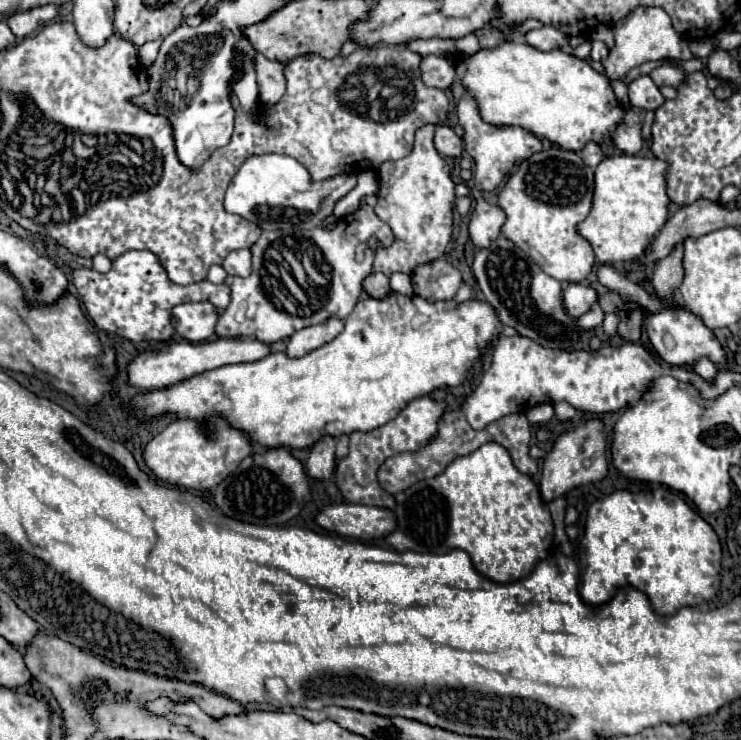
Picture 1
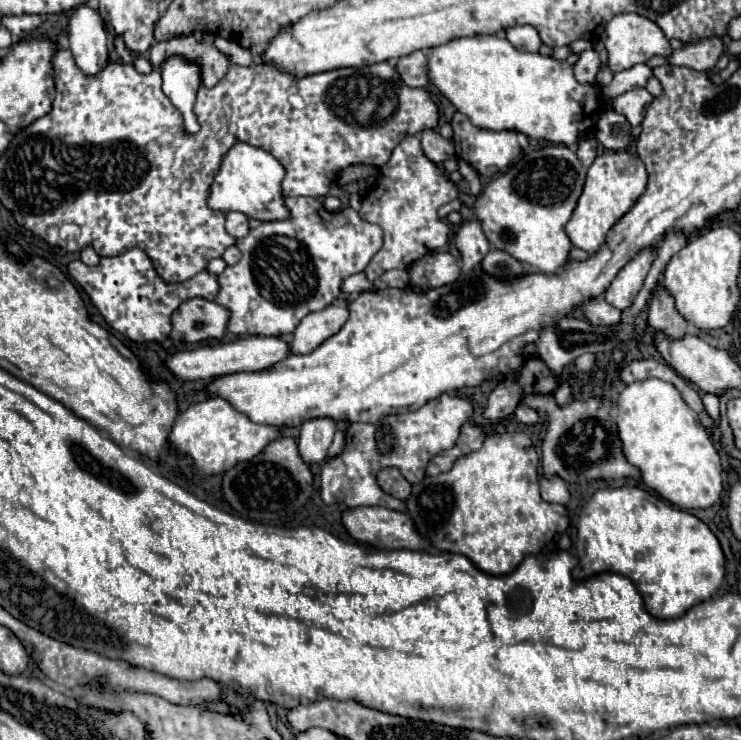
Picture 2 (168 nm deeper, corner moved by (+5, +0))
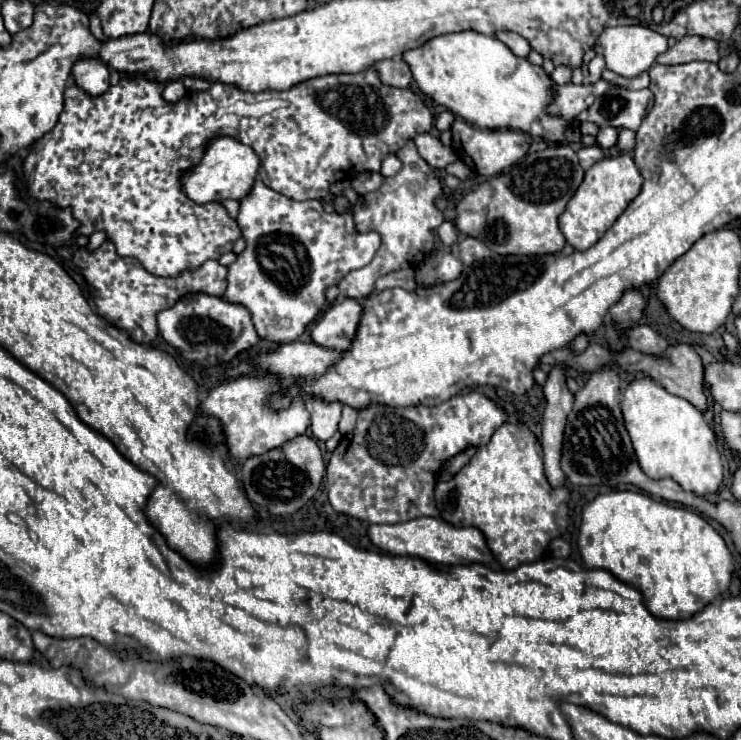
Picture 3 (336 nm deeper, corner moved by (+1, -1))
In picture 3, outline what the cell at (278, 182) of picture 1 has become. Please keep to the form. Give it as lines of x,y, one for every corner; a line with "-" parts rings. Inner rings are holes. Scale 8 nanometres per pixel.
216,137
206,145
200,163
182,171
180,185
182,185
182,191
196,203
224,201
224,199
238,201
250,191
258,175
258,167
260,167
260,159
248,145
232,137

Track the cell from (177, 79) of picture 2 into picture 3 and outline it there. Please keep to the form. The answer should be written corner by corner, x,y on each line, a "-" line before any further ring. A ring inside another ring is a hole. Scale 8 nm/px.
172,81
172,83
168,83
168,85
164,87
162,97
164,97
168,103
178,103
178,101
184,97
184,93
186,93
186,89
184,89
182,81

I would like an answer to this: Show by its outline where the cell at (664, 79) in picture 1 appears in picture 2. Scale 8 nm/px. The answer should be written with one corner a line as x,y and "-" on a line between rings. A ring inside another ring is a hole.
636,64
628,70
622,70
622,72
616,72
614,74
614,80
610,82
608,88
604,88
604,96
618,96
626,90
632,90
632,88
640,88
640,86
646,86
646,82
652,78
652,68
648,68
646,64

